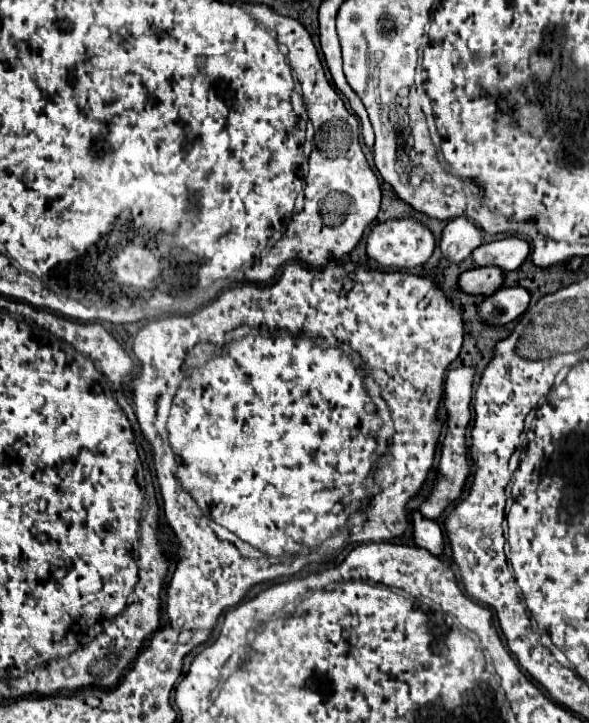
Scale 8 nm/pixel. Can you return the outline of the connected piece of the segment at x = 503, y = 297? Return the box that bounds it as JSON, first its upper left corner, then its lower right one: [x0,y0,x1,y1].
[479,287,531,325]

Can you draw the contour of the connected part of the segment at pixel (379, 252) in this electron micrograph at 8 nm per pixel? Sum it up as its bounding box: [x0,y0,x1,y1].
[367,217,435,269]

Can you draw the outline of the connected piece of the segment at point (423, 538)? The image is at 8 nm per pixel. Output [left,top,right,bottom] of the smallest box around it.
[413,511,445,555]

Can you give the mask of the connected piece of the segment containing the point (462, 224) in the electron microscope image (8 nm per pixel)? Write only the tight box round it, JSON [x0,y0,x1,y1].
[439,217,485,263]

